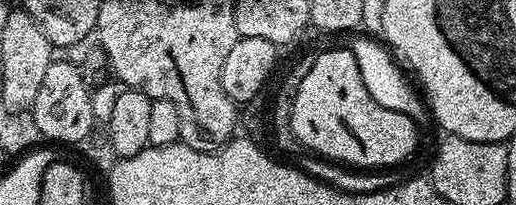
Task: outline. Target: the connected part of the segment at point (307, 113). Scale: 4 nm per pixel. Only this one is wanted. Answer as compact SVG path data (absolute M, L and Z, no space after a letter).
M349 46L329 48L313 56L311 70L307 70L307 78L299 82L299 90L293 99L289 128L294 141L305 140L305 144L313 144L313 148L321 148L321 152L329 152L329 156L345 156L345 160L357 160L357 164L385 164L385 160L408 161L408 156L417 148L419 133L419 128L407 114L395 113L371 98L359 74L355 54Z

